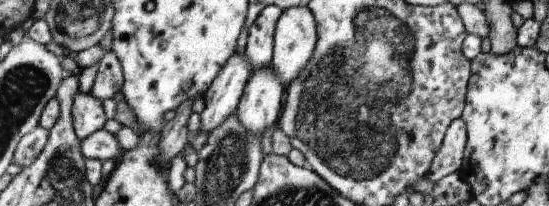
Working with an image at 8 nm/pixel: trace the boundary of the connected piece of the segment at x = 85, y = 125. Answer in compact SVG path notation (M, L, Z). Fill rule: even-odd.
M77 89L72 115L74 116L75 130L81 140L101 130L107 122L103 102L91 93L91 90L86 93Z

